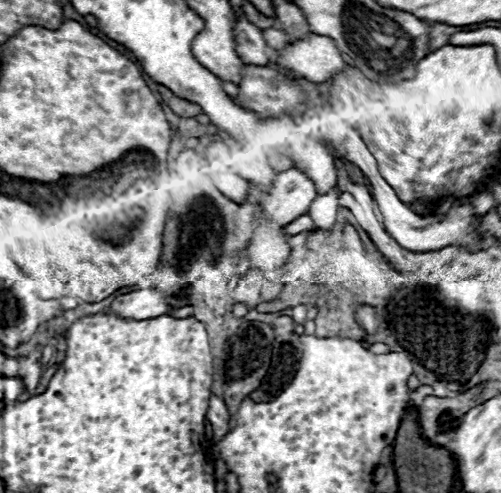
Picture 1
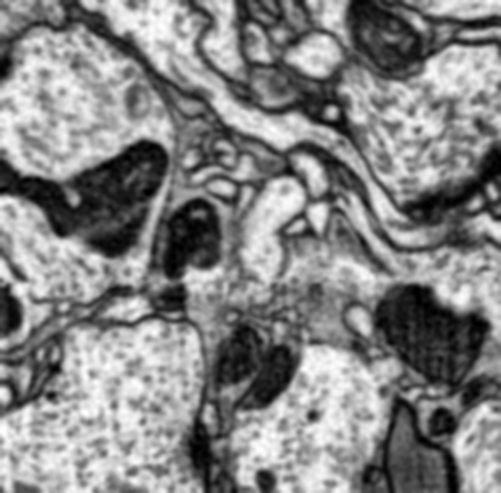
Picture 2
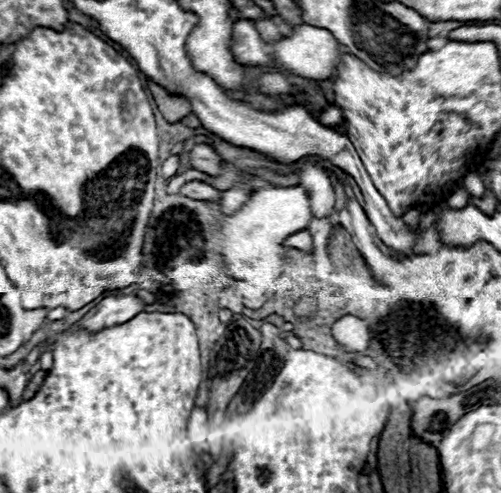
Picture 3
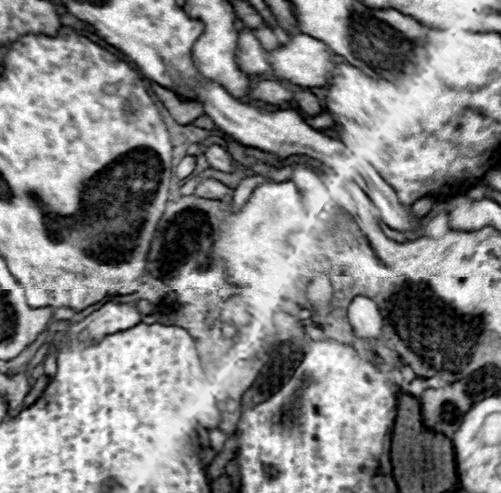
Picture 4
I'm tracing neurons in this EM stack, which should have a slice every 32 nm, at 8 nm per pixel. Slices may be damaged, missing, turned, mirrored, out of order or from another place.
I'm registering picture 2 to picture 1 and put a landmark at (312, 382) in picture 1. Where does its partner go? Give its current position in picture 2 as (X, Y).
(305, 384)

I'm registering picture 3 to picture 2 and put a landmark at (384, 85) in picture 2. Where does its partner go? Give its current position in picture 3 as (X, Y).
(382, 84)

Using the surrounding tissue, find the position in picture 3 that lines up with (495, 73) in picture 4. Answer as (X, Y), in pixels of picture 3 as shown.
(485, 79)

